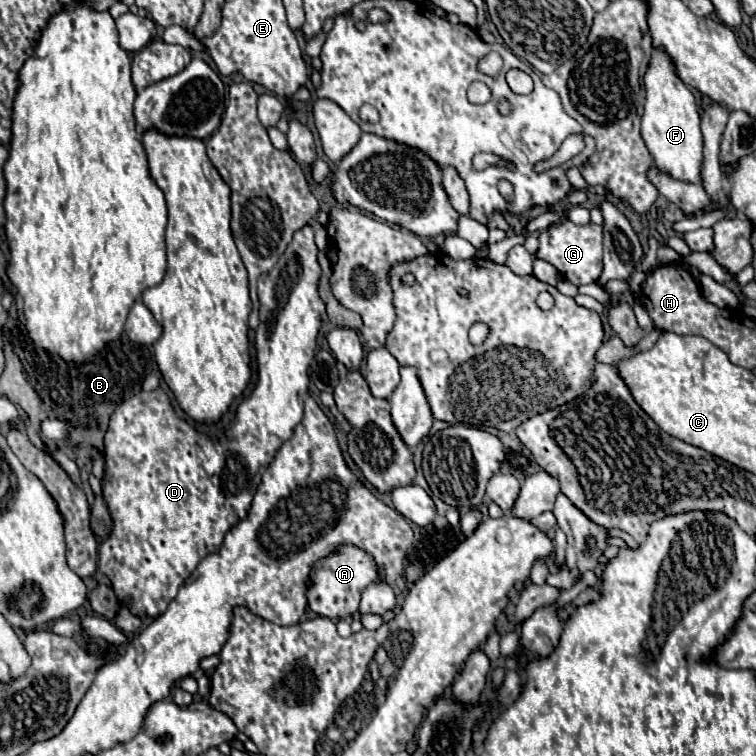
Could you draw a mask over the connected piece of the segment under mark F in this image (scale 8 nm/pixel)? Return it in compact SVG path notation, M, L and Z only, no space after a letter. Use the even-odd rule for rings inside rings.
M653 49L653 59L649 71L645 73L645 113L641 123L641 135L651 151L655 165L661 173L671 179L679 179L685 183L701 185L701 167L703 167L703 137L701 137L701 117L695 103L693 93L685 87L685 83L675 75L671 61L663 51Z

